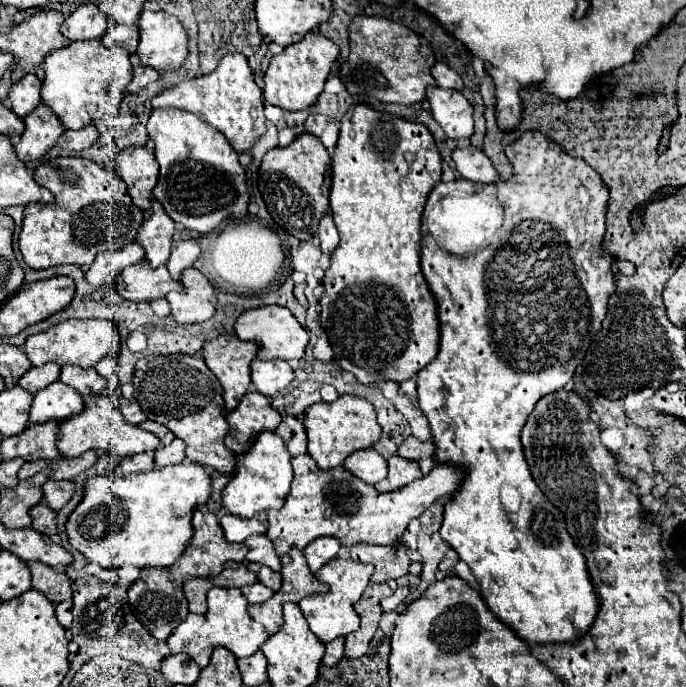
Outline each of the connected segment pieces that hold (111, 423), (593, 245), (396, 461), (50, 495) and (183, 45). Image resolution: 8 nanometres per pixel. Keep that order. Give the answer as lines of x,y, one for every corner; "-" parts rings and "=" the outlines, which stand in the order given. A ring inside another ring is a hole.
96,396
94,400
86,402
86,410
70,420
60,422
60,430
58,430
58,438
56,438
56,446
60,450
62,456
66,458
76,458
80,454
84,454
86,450
96,450
96,452
108,452
120,458
126,458
120,462
120,472
122,474
134,474
134,472
150,472
156,468
154,464
154,456
150,456
162,442
142,430
140,426
132,426
124,420
122,412
112,404
112,400
108,396
-
140,452
148,452
148,454
140,454
=
536,130
524,132
518,140
514,140
510,146
506,146
506,156
508,156
508,160
510,160
510,164
514,168
514,178
512,180
502,180
498,184
488,184
488,186
482,184
482,190
488,188
502,202
506,218
502,216
500,202
496,204
496,198
488,196
488,192
486,192
486,196
470,196
470,194
446,196
446,200
442,200
442,204
436,204
432,208
432,212
428,214
428,230
430,230
430,234
434,238
430,234
424,238
422,272
424,272
424,278
426,278
428,286
434,292
436,302
438,302
440,350
438,350
438,356
426,368
422,368
416,374
418,376
418,404
420,404
420,410
424,412
424,416
428,418
428,424
430,424
430,430
432,430
432,440
436,444
434,462
438,462
438,464
454,464
454,466
464,470
464,480
462,480
462,484
458,488
458,494
454,494
454,498
444,506
444,522
442,522
442,528
440,528
442,540
452,550
458,552
460,560
464,560
470,566
474,578
480,584
480,596
484,598
488,608
506,626
510,626
522,640
526,640
528,644
574,642
582,634
586,634
590,624
594,622
594,616
598,612
596,592
594,592
594,586
590,584
590,576
586,572
584,556
576,548
574,540
568,536
562,512
558,508
554,508
554,504
542,494
542,490
534,484
534,480
530,476
530,470
528,470
528,464
526,464
526,458
524,458
524,452
522,452
520,430
526,424
534,404
542,396
546,396
546,394
550,394
550,392
554,392
558,388
564,388
572,380
576,366
580,366
582,360
584,360
584,354
586,354
586,350
588,350
588,346
592,342
592,336
596,336
596,332
602,328
602,320
604,320
606,308
608,308
608,298
616,290
614,272
612,272
614,256
604,252
604,248
602,248
604,218
606,218
606,208
608,208
610,194
608,194
608,186
602,182
602,178
600,178
600,174
596,170
592,170
584,160
570,156
560,144
556,144
550,136
546,136
542,132
536,132
-
530,218
534,220
534,232
528,234
524,230
524,226
526,226
526,220
530,220
-
508,220
514,222
514,228
510,228
510,232
500,232
504,222
508,222
=
392,456
388,458
388,476
376,484
376,490
380,492
392,492
392,490
398,490
406,484
410,484
412,480
418,480
422,478
422,470
416,462
412,460
406,460
406,458
400,458
400,456
=
48,480
46,488
44,488
44,502
52,508
52,510
60,510
64,504
70,502
74,494
74,484
72,482
56,482
56,480
=
144,10
140,20
138,20
138,28
140,28
140,44
138,44
138,56
140,56
140,62
150,66
134,66
132,74
132,82
126,86
128,92
138,92
142,90
146,84
158,80
158,72
166,72
166,70
178,70
184,62
184,58
188,56
188,36
186,36
186,30
182,28
180,20
168,12
150,12
150,10
-
158,70
158,72
156,72

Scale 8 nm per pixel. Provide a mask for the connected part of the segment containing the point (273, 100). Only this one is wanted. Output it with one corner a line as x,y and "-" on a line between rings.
308,32
298,44
286,46
278,56
272,56
270,66
264,76
264,98
268,104
278,106
288,112
308,110
312,104
316,104
318,96
324,90
324,82
332,70
332,64
338,60
340,48
324,38
320,32

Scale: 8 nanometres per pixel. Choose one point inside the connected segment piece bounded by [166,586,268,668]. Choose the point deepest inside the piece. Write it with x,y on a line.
227,624

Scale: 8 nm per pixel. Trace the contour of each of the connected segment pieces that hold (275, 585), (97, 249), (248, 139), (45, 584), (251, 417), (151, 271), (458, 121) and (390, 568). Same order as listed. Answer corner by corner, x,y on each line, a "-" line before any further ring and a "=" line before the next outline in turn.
260,566
258,580
260,580
264,586
272,588
274,592
278,592
278,588
280,588
280,584
282,584
282,576
280,576
278,572
272,572
272,570
266,568
266,566
=
54,158
36,168
34,180
54,194
54,204
28,204
24,210
20,252
30,268
90,264
100,252
120,250
136,240
142,210
132,204
126,184
110,168
84,158
=
228,54
220,60
214,72
192,78
192,80
184,80
176,84
174,88
160,92
158,96
152,98
152,106
154,108
166,108
166,106
180,108
180,110
188,110
200,116
200,120
220,130
238,154
250,150
254,142
266,132
262,90
254,82
248,60
242,54
=
28,562
28,568
32,572
32,586
44,592
50,602
58,604
72,598
70,578
62,570
56,570
42,562
=
248,392
236,410
228,412
230,432
226,436
226,448
234,454
246,454
256,436
264,430
276,430
280,414
270,406
270,400
260,392
=
148,260
126,268
118,276
116,286
120,296
132,302
150,302
156,298
164,298
172,290
184,290
182,282
170,278
164,264
158,268
150,268
=
434,86
428,88
426,94
432,106
434,120
444,128
450,138
470,138
474,134
474,108
458,90
=
402,542
390,548
378,548
372,544
354,544
352,560
362,564
372,564
374,566
372,582
376,584
408,574
408,564
410,564
408,548

